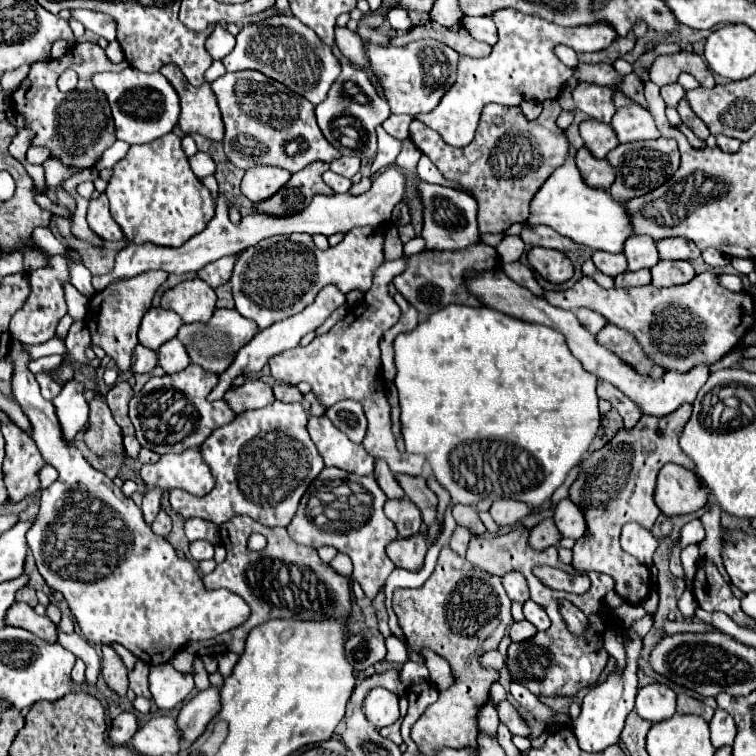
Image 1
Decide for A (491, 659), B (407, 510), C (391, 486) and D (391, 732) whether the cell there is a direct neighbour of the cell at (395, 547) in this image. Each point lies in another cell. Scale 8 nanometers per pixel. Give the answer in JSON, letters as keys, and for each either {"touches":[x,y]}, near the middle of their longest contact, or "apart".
{"A":"apart","B":{"touches":[409,536]},"C":"apart","D":"apart"}

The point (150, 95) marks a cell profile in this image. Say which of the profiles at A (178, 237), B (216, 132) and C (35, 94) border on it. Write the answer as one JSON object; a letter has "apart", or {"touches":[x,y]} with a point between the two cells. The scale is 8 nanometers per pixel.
{"A":{"touches":[152,140]},"B":{"touches":[175,92]},"C":{"touches":[106,96]}}

